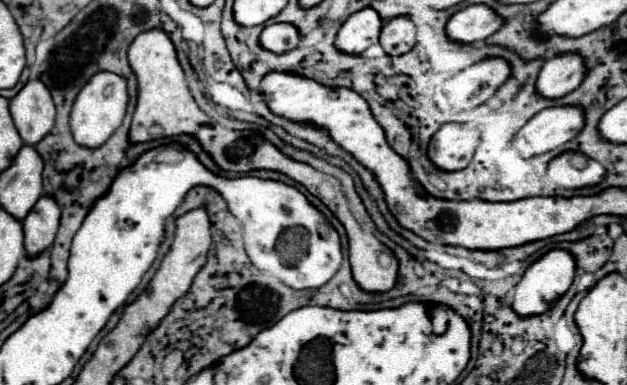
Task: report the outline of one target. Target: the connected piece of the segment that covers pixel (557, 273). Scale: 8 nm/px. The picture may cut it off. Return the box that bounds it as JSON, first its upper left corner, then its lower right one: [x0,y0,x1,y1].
[512,249,576,317]

